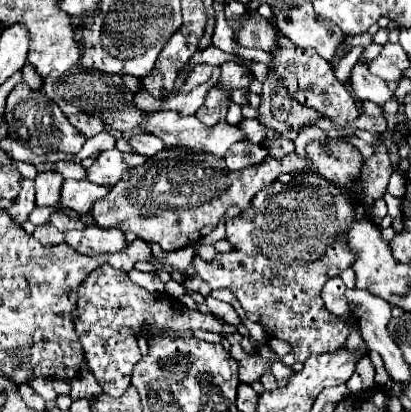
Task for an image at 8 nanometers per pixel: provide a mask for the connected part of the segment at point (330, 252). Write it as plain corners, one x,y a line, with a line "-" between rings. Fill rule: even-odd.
377,137
371,147
375,149
373,155
363,159
361,175
347,187
339,187
337,183
315,175
315,171
307,171
307,183
269,183
251,201
247,211
241,211
241,215
227,221
227,241
231,241
235,251
219,253
213,263
195,257
189,265
191,277
201,275
213,289
231,289
245,307
247,317
263,325
269,337
291,343
291,353
279,357
287,367
303,363
309,355
339,351
349,335
349,325
358,322
353,305
349,306
349,321
333,317
323,307
321,289
331,277
355,263
355,253
347,247
347,231
355,221
357,207
363,207
363,211
371,215
375,201
387,191
393,173
389,147
381,137
-
359,181
363,181
365,187
357,185
-
309,257
315,259
309,263

